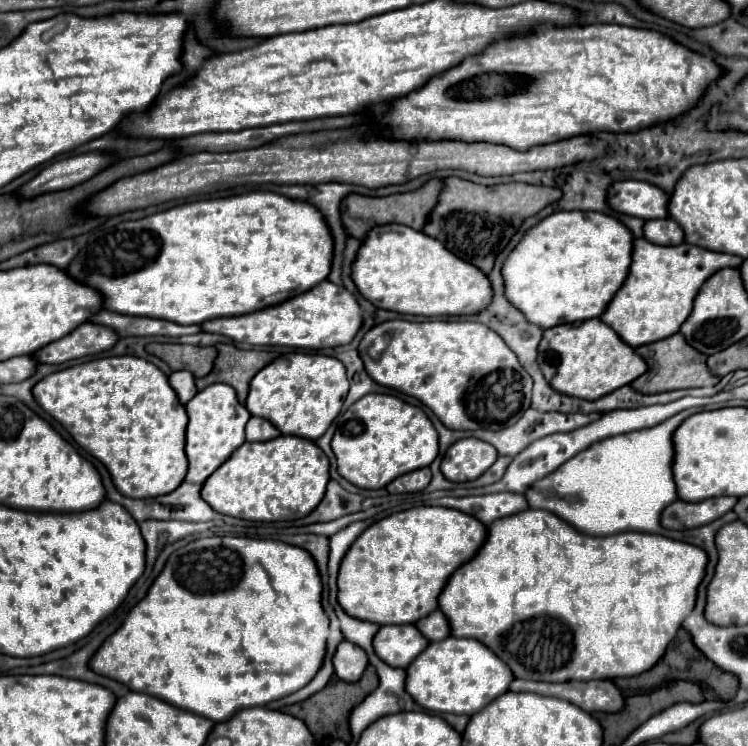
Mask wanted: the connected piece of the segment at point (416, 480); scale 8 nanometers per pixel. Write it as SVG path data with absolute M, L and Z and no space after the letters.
M423 467L423 469L411 471L411 473L405 473L397 479L393 479L387 485L387 491L389 493L415 493L415 491L425 489L429 485L429 481L431 481L431 469Z

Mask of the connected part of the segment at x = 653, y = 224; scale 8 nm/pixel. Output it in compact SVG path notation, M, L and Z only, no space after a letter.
M651 219L645 223L645 239L657 243L657 245L681 245L685 241L683 229L673 221L667 219Z

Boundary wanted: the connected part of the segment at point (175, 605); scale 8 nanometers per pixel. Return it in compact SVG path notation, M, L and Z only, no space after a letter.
M201 537L169 555L147 595L95 651L89 669L125 683L131 691L161 697L161 701L221 723L241 709L267 705L305 687L323 663L325 641L321 577L305 549L249 537Z

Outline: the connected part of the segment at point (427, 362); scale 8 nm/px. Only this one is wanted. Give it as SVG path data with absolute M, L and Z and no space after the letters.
M385 321L365 333L359 353L373 381L419 399L449 429L503 429L513 425L531 405L533 379L523 369L521 383L517 355L481 323Z

